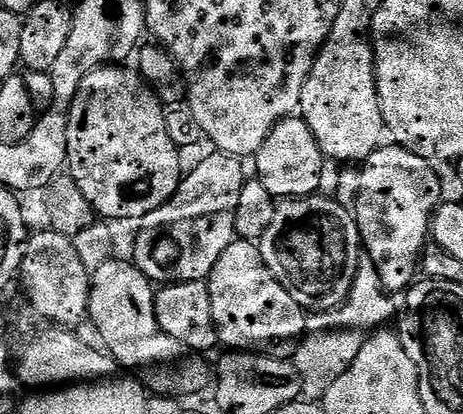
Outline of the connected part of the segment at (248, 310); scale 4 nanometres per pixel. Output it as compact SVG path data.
M236 239L234 244L230 244L217 258L217 266L213 266L209 279L206 281L209 290L209 298L213 306L213 322L219 335L219 344L231 350L250 350L256 354L267 354L278 344L287 344L290 340L298 341L304 335L308 317L305 315L305 309L273 278L273 274L265 266L263 255L259 253L258 243L250 240Z

